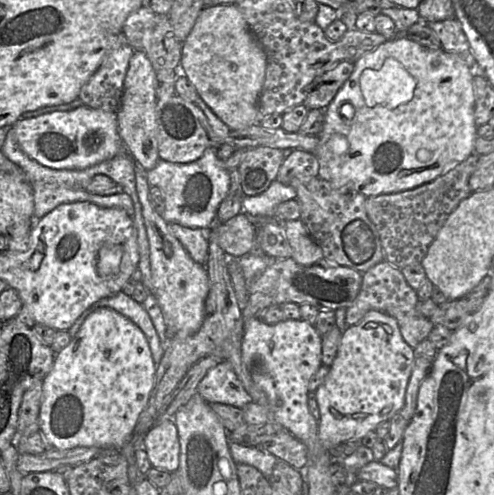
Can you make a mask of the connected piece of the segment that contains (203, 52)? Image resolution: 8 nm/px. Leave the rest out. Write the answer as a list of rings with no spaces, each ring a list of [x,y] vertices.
[[[236,4],[205,7],[181,49],[180,72],[196,88],[199,97],[231,129],[241,130],[256,123],[258,102],[265,80],[267,56],[252,34],[243,14]]]

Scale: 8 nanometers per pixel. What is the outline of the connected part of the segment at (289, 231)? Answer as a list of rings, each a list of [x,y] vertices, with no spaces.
[[[301,220],[286,221],[284,226],[294,261],[303,266],[311,266],[324,257],[321,247],[313,240]]]

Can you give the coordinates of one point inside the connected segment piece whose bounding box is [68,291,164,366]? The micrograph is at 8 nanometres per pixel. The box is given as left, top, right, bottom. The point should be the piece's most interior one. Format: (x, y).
(120, 302)

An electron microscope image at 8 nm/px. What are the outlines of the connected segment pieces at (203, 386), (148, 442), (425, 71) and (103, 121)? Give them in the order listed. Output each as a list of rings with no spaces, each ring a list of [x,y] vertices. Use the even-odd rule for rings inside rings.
[[[226,360],[206,373],[198,384],[197,393],[209,404],[221,403],[240,409],[253,401]]]
[[[173,419],[155,423],[142,437],[141,447],[145,449],[153,468],[165,470],[169,473],[177,471],[180,463],[180,442]]]
[[[404,35],[387,40],[375,49],[363,54],[354,63],[353,72],[324,110],[324,123],[318,135],[319,141],[314,153],[319,162],[318,177],[328,181],[334,188],[354,189],[366,197],[372,197],[410,190],[447,173],[451,168],[460,164],[474,153],[475,140],[478,134],[474,117],[473,77],[474,70],[469,68],[459,57],[443,49],[427,48]],[[345,104],[351,104],[354,108],[354,115],[351,119],[346,118],[345,114],[343,117],[342,108]]]
[[[86,105],[68,111],[53,111],[33,118],[20,118],[12,127],[20,148],[39,164],[57,170],[81,170],[125,152],[118,133],[117,112],[94,109]]]

